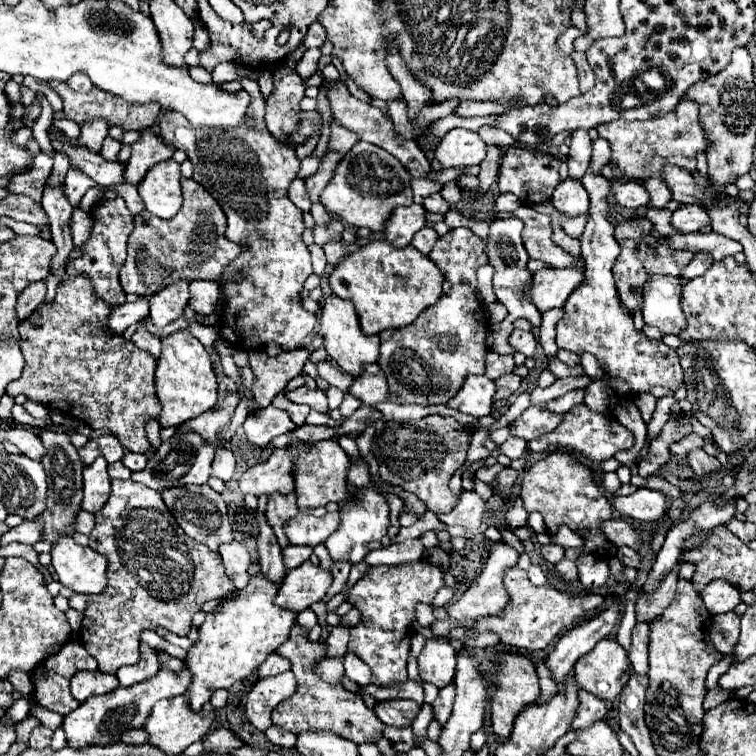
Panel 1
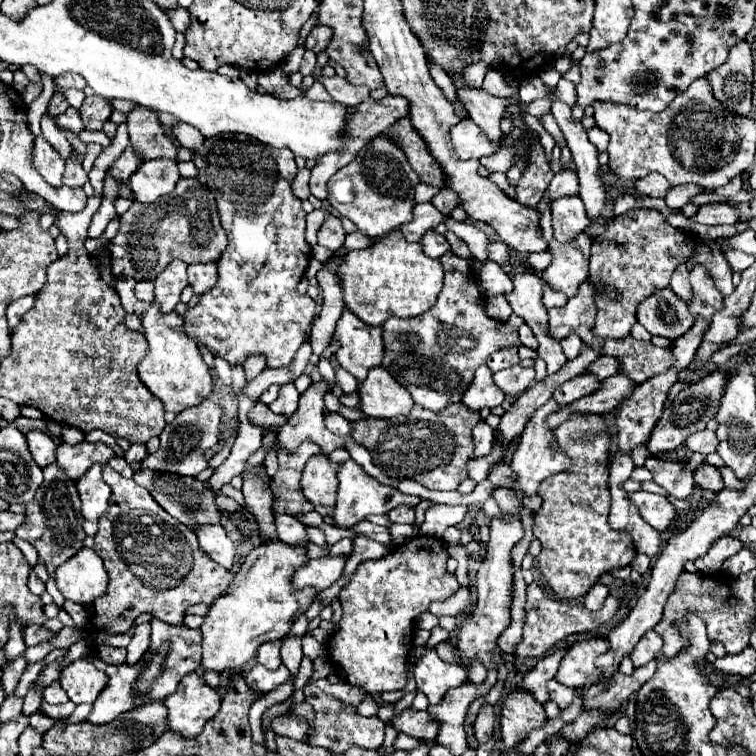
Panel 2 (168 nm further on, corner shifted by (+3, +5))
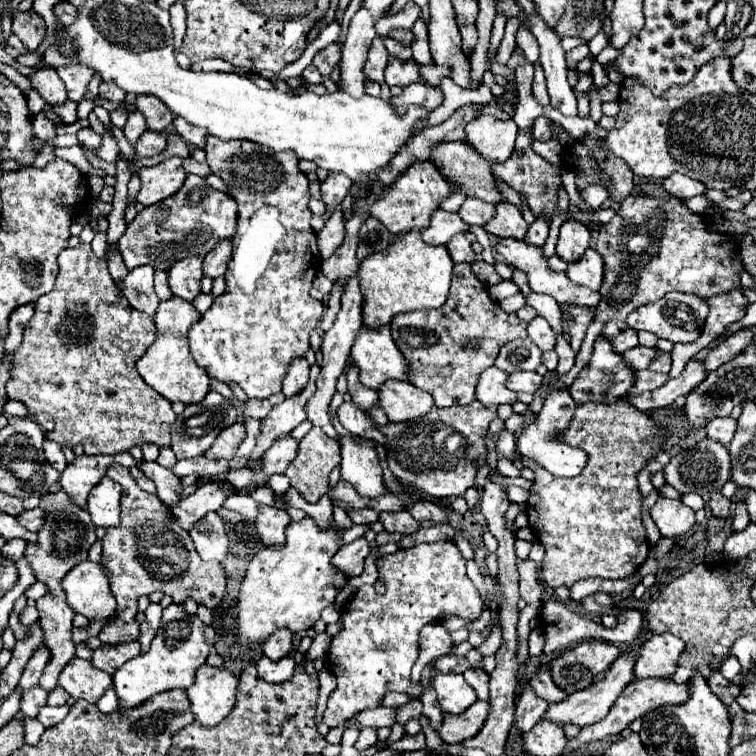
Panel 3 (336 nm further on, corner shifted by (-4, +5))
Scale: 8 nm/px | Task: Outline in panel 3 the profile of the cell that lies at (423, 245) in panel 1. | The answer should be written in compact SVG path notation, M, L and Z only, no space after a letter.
M459 235L459 237L453 237L447 245L447 251L451 253L451 259L455 261L455 263L459 263L459 261L465 261L465 263L473 263L475 259L477 259L477 255L475 255L475 251L471 249L471 243L463 237L463 235Z

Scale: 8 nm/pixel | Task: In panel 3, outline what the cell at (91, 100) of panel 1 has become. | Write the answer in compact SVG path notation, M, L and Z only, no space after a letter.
M177 117L177 119L173 121L173 127L175 127L175 131L177 131L185 141L193 143L193 145L199 147L199 149L205 147L203 143L205 143L205 135L207 135L207 131L203 131L203 129L199 129L199 127L193 127L191 123L183 121L181 117Z

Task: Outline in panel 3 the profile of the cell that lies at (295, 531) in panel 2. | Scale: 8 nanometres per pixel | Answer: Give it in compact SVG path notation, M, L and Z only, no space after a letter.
M259 505L259 513L255 519L259 537L265 545L277 545L283 543L287 525L291 523L289 515L285 509L275 509L269 505Z

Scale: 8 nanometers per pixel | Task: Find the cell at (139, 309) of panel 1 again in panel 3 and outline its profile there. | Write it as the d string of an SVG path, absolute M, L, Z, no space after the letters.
M155 271L155 293L159 301L167 301L173 297L169 285L167 285L167 271Z

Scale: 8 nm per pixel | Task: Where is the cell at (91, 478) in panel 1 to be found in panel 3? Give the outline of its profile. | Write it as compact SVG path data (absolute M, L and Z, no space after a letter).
M103 477L99 485L95 485L89 493L87 511L93 517L95 525L101 527L115 527L119 525L119 499L121 499L121 485Z

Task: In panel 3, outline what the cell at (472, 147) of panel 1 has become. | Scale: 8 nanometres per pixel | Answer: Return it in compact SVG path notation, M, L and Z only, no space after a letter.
M483 115L467 123L467 145L479 153L479 157L503 163L511 157L517 137L515 121L501 121L491 115Z

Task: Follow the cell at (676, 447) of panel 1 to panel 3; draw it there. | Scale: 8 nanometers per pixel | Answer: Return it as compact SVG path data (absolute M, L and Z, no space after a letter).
M715 417L707 423L707 437L711 437L713 441L719 441L721 445L729 445L729 441L733 439L733 433L737 429L737 421L731 417Z

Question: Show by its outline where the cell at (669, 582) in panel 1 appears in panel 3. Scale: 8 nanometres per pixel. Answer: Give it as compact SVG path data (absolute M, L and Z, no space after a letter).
M641 645L633 647L633 649L627 651L627 653L621 653L621 657L611 663L611 667L607 669L607 673L605 673L605 677L603 677L601 681L593 683L591 687L587 687L587 689L583 689L583 691L571 693L571 695L569 695L565 701L561 701L561 703L549 705L549 709L545 711L543 717L549 719L549 721L553 721L553 723L557 723L557 725L561 725L561 723L575 723L575 725L579 725L579 727L585 727L585 725L591 725L591 723L601 721L601 719L609 713L611 705L615 703L615 699L619 697L619 693L623 691L623 687L633 679L633 667L635 667L635 661L637 661L639 647L641 647Z

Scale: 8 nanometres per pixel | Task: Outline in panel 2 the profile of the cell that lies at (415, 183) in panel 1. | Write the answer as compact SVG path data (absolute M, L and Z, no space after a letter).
M420 183L416 185L416 203L422 203L422 201L430 201L440 189L432 189L430 185L426 183Z

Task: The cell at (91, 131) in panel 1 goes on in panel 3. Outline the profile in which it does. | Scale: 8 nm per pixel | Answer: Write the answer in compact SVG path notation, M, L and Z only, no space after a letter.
M101 83L101 85L99 85L99 97L109 99L109 101L113 101L113 103L123 103L125 93L123 93L117 85L113 85L113 83Z

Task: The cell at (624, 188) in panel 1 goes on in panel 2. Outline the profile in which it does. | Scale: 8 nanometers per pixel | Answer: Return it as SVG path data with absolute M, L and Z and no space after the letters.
M650 173L648 177L636 181L636 191L638 191L638 195L666 197L668 189L672 189L672 185L668 183L668 179L666 179L664 175L658 175L658 173Z

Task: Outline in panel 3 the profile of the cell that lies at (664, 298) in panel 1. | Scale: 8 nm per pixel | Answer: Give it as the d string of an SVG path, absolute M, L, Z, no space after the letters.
M667 293L665 297L661 297L659 301L651 303L651 305L643 305L641 309L635 309L635 313L631 313L627 317L627 323L633 329L645 329L655 333L661 339L669 339L673 343L689 343L695 341L701 331L703 331L703 323L707 317L707 305L697 297L697 295L685 295L685 293Z

